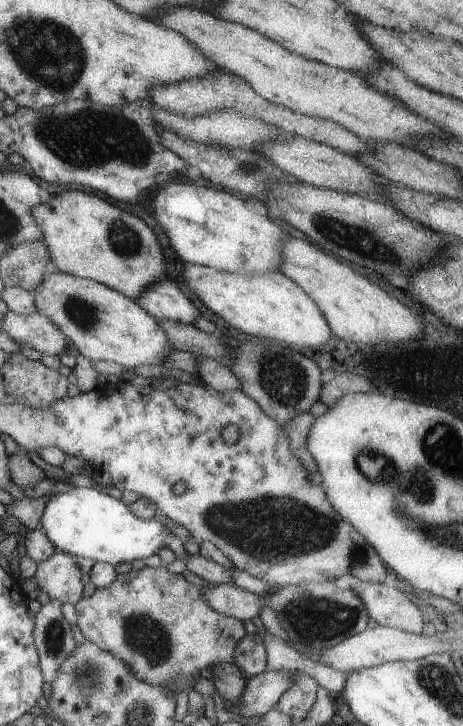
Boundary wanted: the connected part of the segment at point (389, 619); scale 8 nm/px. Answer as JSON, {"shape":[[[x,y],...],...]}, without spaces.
{"shape":[[[354,578],[350,589],[355,593],[364,604],[368,618],[377,622],[379,627],[391,627],[408,633],[428,632],[429,627],[426,623],[426,616],[420,611],[412,598],[406,592],[400,591],[397,587],[391,587],[385,583],[368,583]]]}

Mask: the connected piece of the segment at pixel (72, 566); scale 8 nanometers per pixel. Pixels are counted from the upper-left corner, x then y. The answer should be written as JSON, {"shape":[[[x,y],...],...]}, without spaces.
{"shape":[[[55,551],[49,558],[43,559],[37,566],[34,573],[33,580],[35,580],[40,592],[45,592],[48,598],[55,599],[62,605],[64,602],[74,605],[82,596],[81,580],[82,575],[80,568],[75,564],[77,559],[71,557],[69,553],[61,553]]]}

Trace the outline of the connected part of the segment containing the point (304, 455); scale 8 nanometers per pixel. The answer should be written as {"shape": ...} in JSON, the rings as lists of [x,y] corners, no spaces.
{"shape":[[[307,410],[293,415],[291,420],[281,427],[288,440],[288,451],[295,456],[299,466],[302,466],[307,474],[317,470],[311,454],[307,452],[307,447],[304,445],[308,428],[314,420],[315,418]]]}

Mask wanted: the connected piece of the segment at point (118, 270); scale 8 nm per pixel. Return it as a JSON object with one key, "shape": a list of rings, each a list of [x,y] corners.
{"shape":[[[68,188],[58,194],[52,194],[50,196],[45,195],[42,203],[37,203],[30,208],[30,213],[32,220],[35,221],[36,225],[39,227],[40,234],[42,235],[40,240],[46,246],[51,268],[55,268],[62,273],[67,273],[82,279],[98,282],[100,285],[112,288],[123,294],[123,296],[133,300],[137,298],[137,295],[140,293],[140,290],[143,290],[143,287],[149,286],[155,281],[165,279],[165,259],[161,256],[161,248],[159,248],[159,244],[157,244],[157,240],[155,240],[155,236],[153,236],[151,229],[149,229],[143,221],[139,220],[139,218],[135,218],[135,216],[123,212],[123,210],[120,210],[116,205],[109,204],[109,202],[98,198],[96,195],[88,193],[87,191]]]}

